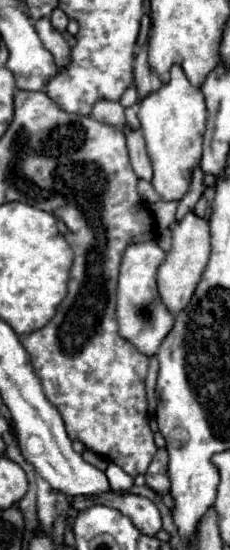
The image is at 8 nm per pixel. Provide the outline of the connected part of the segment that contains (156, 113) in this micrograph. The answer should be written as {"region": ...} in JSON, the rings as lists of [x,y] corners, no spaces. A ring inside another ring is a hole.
{"region":[[[172,66],[168,84],[152,92],[138,104],[140,128],[148,146],[148,158],[154,168],[152,186],[162,200],[182,200],[190,190],[192,172],[202,158],[202,136],[206,130],[206,104],[200,88],[192,86],[180,66]]]}

